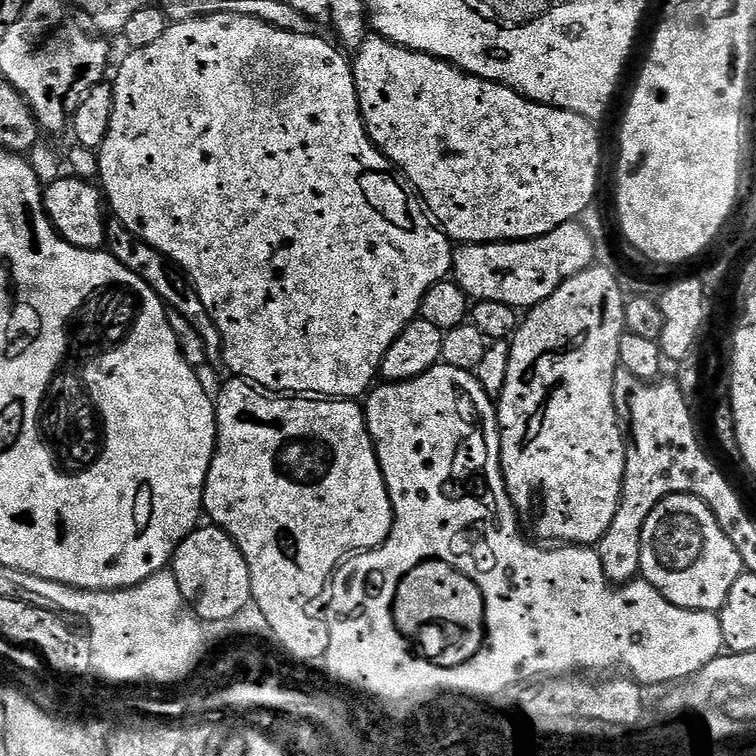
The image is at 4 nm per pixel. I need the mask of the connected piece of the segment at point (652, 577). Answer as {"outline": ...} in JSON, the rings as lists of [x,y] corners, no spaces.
{"outline":[[[667,496],[654,506],[650,518],[646,518],[646,526],[642,530],[640,576],[656,587],[666,602],[695,612],[719,613],[730,594],[730,586],[738,582],[743,572],[744,563],[742,558],[738,558],[738,550],[734,550],[734,542],[726,538],[714,514],[696,496]]]}

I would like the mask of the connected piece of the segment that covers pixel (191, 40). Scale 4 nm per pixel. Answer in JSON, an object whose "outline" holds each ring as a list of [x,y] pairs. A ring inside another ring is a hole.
{"outline":[[[216,13],[213,16],[192,21],[169,23],[158,42],[153,42],[150,46],[145,46],[142,49],[131,49],[128,52],[129,56],[121,62],[120,69],[116,72],[116,80],[114,79],[112,84],[114,110],[110,118],[110,130],[102,142],[102,146],[98,149],[100,159],[98,184],[106,197],[106,204],[111,215],[122,221],[127,228],[138,230],[138,234],[146,243],[157,248],[163,256],[168,257],[169,261],[191,280],[192,285],[196,287],[198,298],[202,298],[202,306],[206,306],[210,318],[216,323],[216,329],[220,332],[220,341],[224,343],[223,367],[228,367],[232,371],[229,373],[233,377],[247,380],[249,384],[268,394],[286,394],[289,393],[286,391],[291,388],[294,391],[291,393],[311,394],[316,398],[363,397],[373,387],[382,358],[386,354],[386,350],[390,350],[394,338],[398,338],[398,334],[402,334],[406,325],[419,317],[420,303],[426,290],[430,290],[430,286],[434,286],[439,280],[449,279],[452,270],[453,241],[449,240],[446,233],[434,223],[433,217],[426,211],[416,187],[404,177],[404,173],[391,160],[387,160],[382,155],[375,142],[368,137],[368,127],[364,125],[364,119],[360,116],[356,79],[352,73],[349,57],[344,57],[345,53],[332,40],[331,42],[323,40],[319,34],[307,36],[306,34],[288,33],[286,30],[268,25],[266,21],[242,14]]]}

